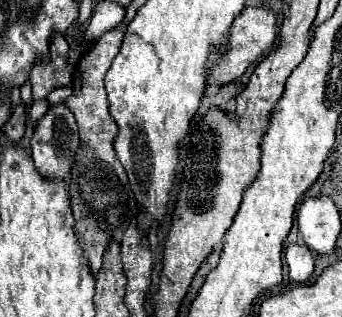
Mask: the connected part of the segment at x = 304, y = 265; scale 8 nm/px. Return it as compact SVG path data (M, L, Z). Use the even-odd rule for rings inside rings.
M292 243L284 251L290 269L290 281L306 283L314 271L314 257L304 243Z

